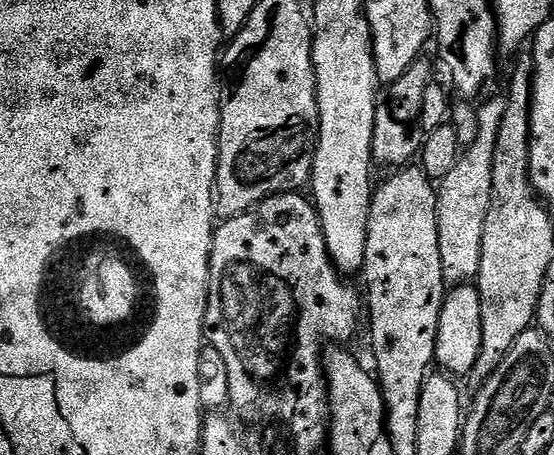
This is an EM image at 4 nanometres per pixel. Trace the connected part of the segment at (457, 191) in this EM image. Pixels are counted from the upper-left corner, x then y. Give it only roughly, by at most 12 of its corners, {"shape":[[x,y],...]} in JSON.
{"shape":[[507,96],[477,107],[477,141],[437,183],[443,282],[470,284]]}

